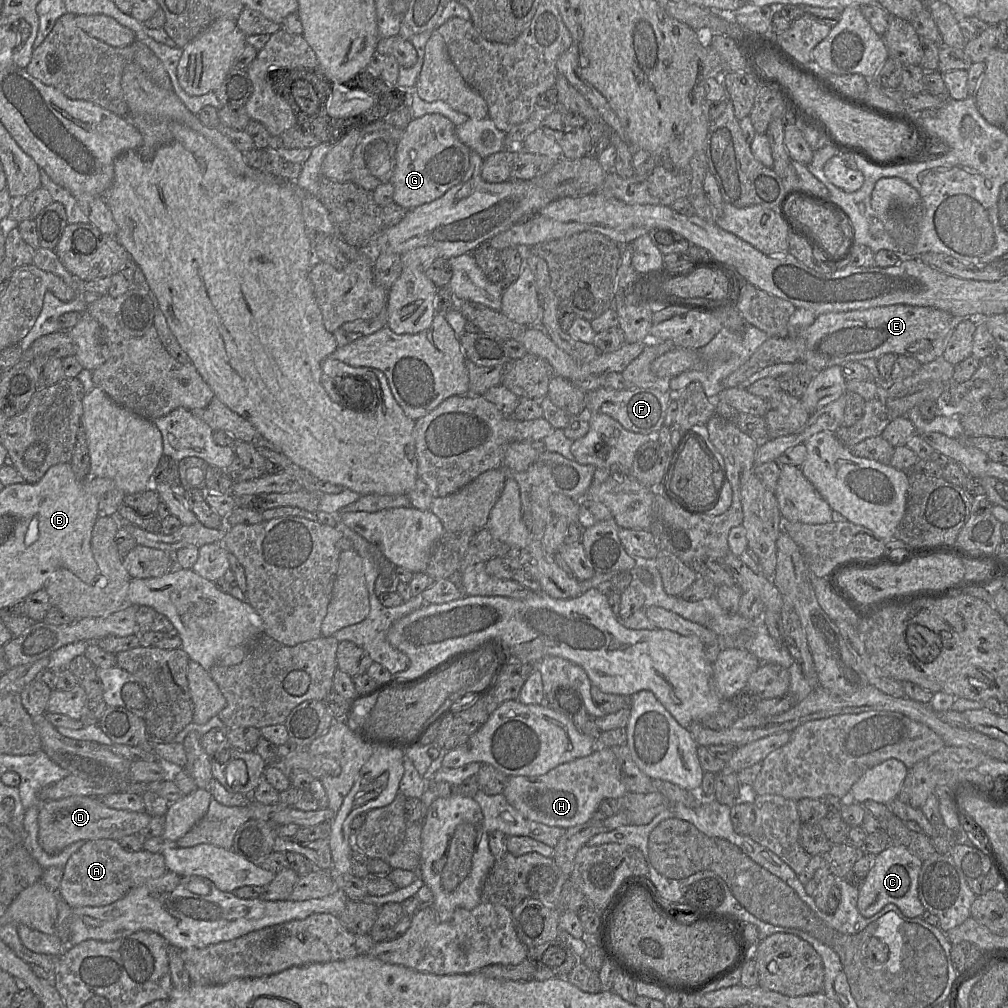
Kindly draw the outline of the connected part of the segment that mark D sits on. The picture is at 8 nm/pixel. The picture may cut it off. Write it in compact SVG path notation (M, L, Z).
M69 796L40 804L38 841L47 854L55 855L78 841L86 842L97 839L118 841L128 835L139 835L140 831L148 825L151 818L145 811L134 812L109 808L99 798Z

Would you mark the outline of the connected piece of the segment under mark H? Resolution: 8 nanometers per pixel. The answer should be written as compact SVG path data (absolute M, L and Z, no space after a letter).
M597 743L597 748L589 756L560 764L544 775L509 777L502 794L508 803L528 820L551 827L568 829L588 822L593 813L599 810L599 804L603 799L620 799L626 793L627 789L620 779L618 760L614 752L610 747L600 746Z

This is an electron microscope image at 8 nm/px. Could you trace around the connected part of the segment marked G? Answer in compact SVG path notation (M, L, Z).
M427 114L413 119L407 126L396 147L396 163L390 180L394 187L393 201L406 210L442 197L450 188L459 184L469 168L471 149L456 135L456 126L441 114Z

